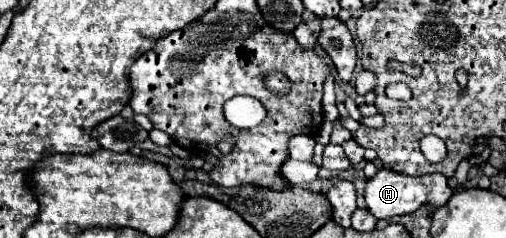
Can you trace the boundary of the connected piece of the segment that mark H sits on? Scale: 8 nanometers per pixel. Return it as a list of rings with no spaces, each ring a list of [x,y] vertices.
[[[382,167],[378,169],[378,173],[372,177],[372,179],[366,179],[366,187],[364,187],[364,199],[366,199],[366,205],[370,209],[372,215],[376,215],[376,219],[390,219],[390,217],[396,217],[396,215],[408,215],[416,209],[420,209],[422,205],[434,205],[432,209],[436,207],[442,207],[450,197],[452,197],[452,189],[448,185],[448,179],[440,173],[432,173],[432,175],[406,175],[406,173],[396,173],[394,169],[390,167]]]

